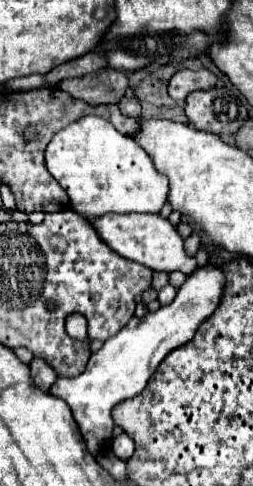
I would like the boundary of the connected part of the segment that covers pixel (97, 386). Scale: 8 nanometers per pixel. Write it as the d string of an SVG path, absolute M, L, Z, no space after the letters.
M215 266L197 268L191 276L187 276L185 284L177 290L177 296L171 304L161 306L157 312L143 316L141 320L131 318L113 338L109 338L99 352L91 354L89 364L83 374L75 378L57 378L49 392L67 402L73 412L73 418L85 438L87 450L91 454L101 454L109 440L113 438L113 418L111 410L115 404L133 398L143 392L149 378L161 364L161 360L175 348L189 342L199 324L211 316L221 298L225 276Z

